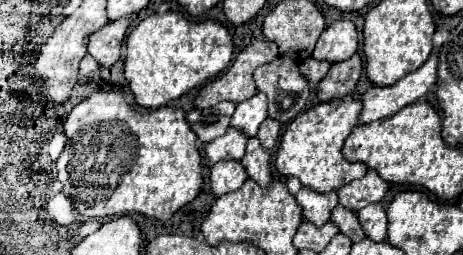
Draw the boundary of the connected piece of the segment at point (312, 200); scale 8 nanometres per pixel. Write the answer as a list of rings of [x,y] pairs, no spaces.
[[[302,188],[296,194],[296,200],[298,206],[302,208],[302,218],[312,222],[314,226],[324,226],[330,220],[332,208],[338,204],[336,192],[318,194],[318,192],[310,192],[308,188]]]

